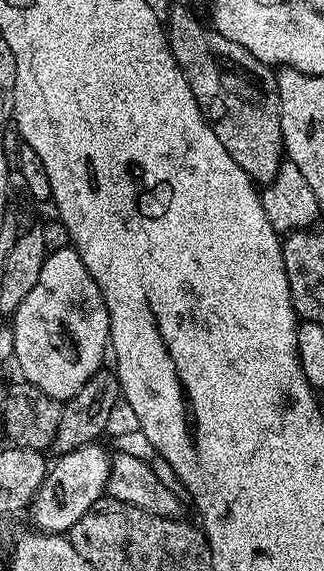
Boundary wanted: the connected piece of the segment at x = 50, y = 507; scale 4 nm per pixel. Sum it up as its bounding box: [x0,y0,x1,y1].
[30,444,112,535]

